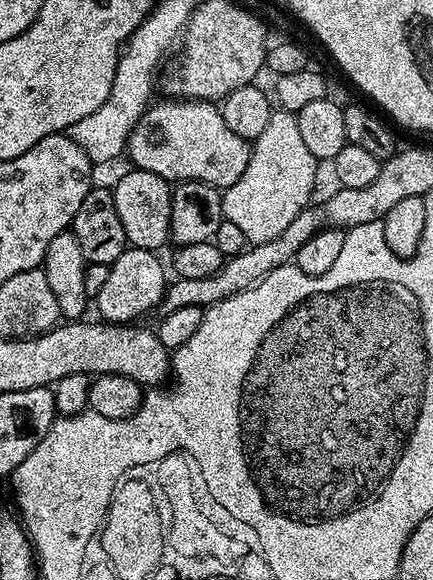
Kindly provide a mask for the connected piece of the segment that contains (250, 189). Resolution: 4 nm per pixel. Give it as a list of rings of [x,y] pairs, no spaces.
[[[282,108],[276,109],[267,122],[266,129],[252,143],[248,166],[242,177],[222,193],[224,219],[229,224],[231,222],[252,245],[277,238],[312,201],[311,194],[317,178],[317,168],[319,162],[304,145],[296,115]]]

